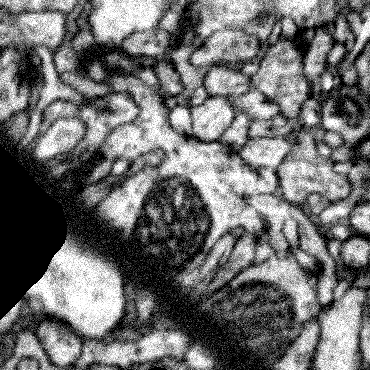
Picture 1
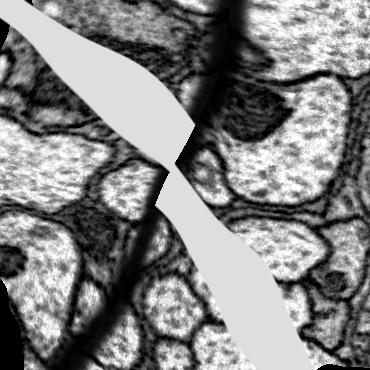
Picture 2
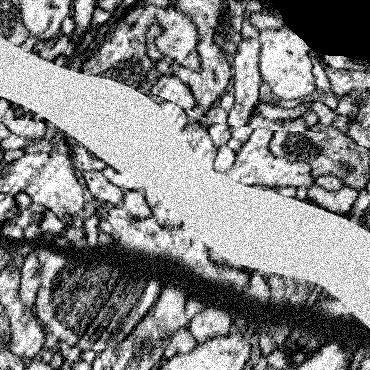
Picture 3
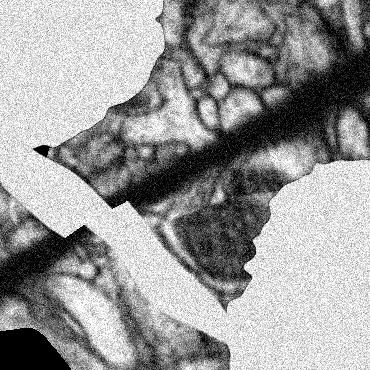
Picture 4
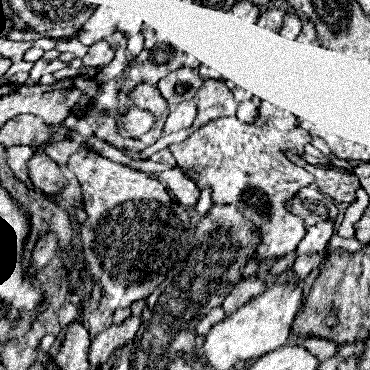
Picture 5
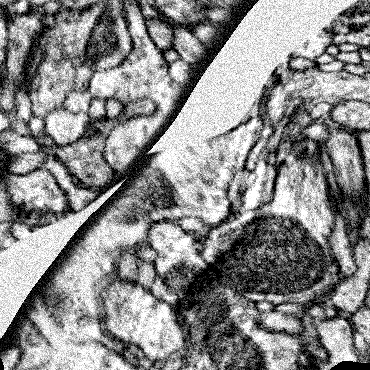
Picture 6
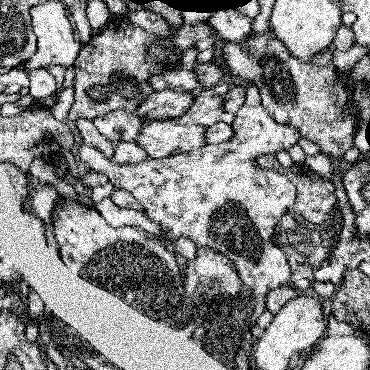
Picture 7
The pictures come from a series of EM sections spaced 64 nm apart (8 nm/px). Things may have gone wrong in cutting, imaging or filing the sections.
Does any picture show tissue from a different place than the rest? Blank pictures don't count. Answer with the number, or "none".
2

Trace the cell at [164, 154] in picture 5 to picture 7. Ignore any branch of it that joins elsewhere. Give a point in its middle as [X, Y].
[122, 198]

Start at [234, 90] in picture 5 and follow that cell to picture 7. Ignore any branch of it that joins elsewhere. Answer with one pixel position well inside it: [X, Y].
[208, 107]

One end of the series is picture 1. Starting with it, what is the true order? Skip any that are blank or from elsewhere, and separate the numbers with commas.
1, 4, 3, 6, 7, 5

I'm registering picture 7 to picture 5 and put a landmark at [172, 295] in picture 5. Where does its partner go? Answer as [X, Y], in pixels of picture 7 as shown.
[220, 322]

